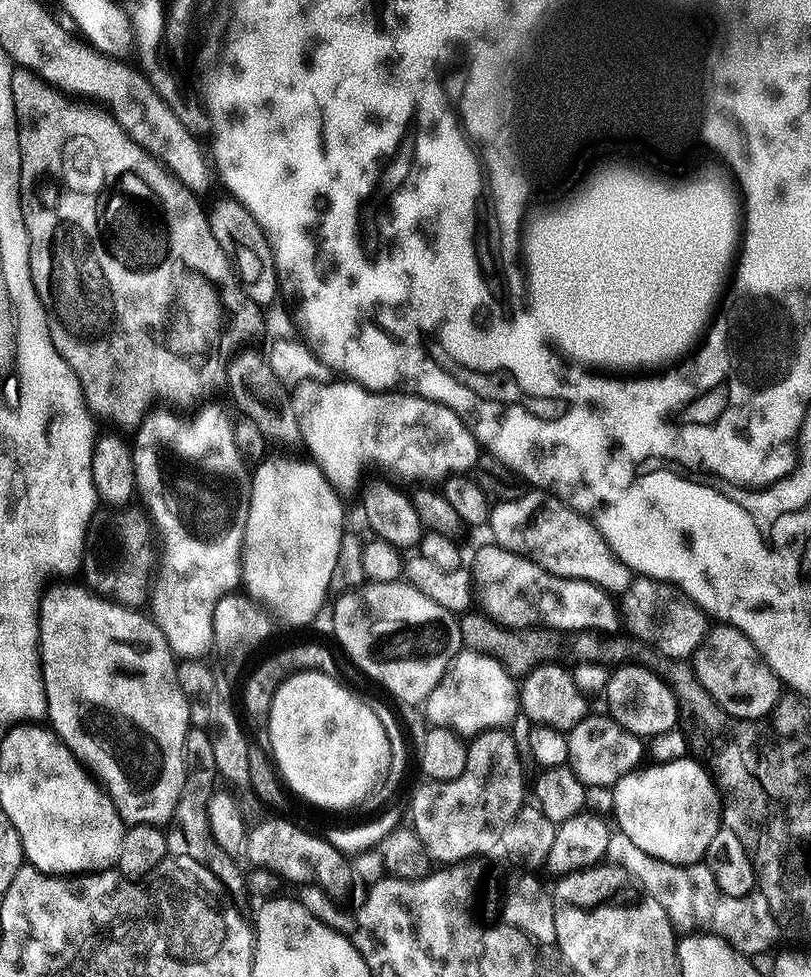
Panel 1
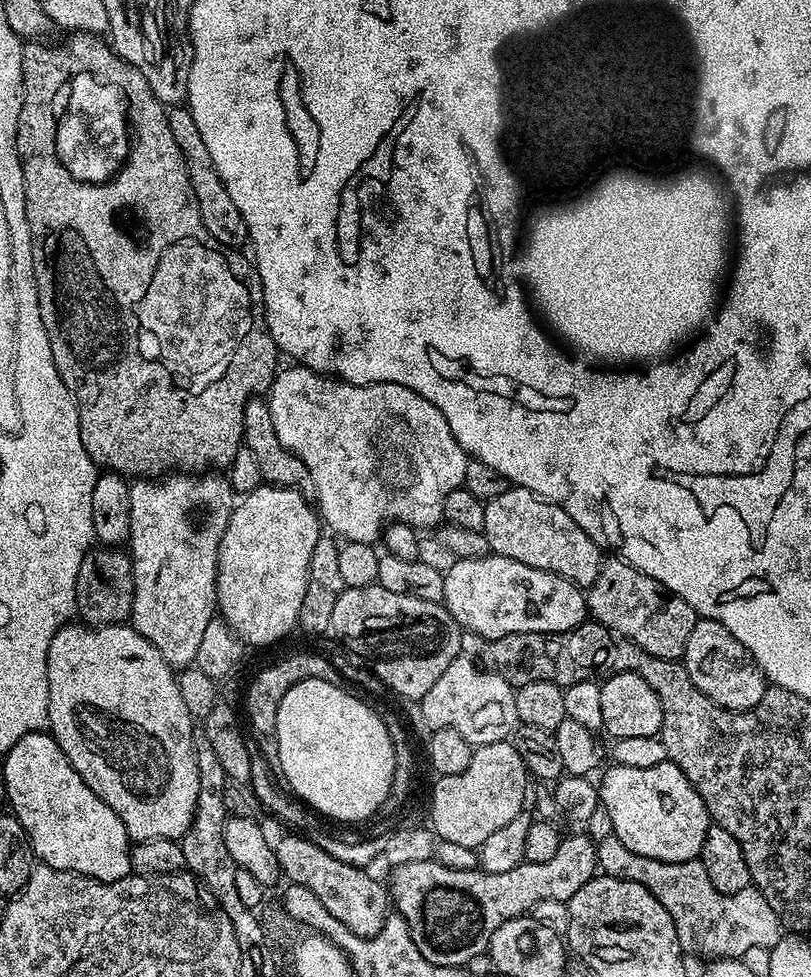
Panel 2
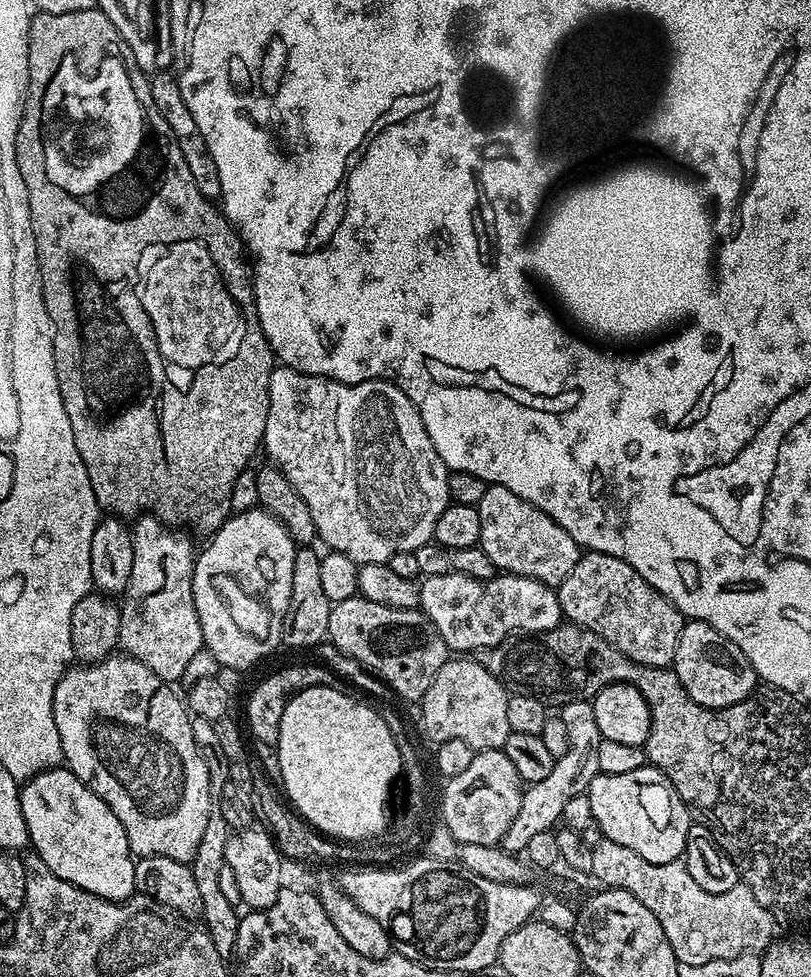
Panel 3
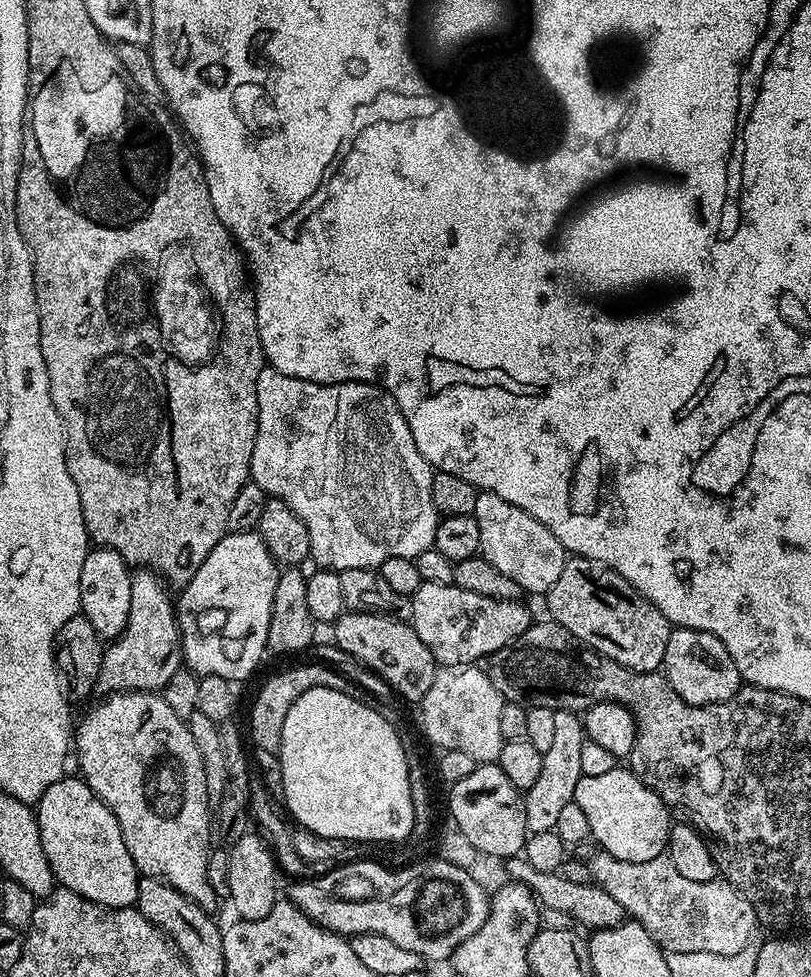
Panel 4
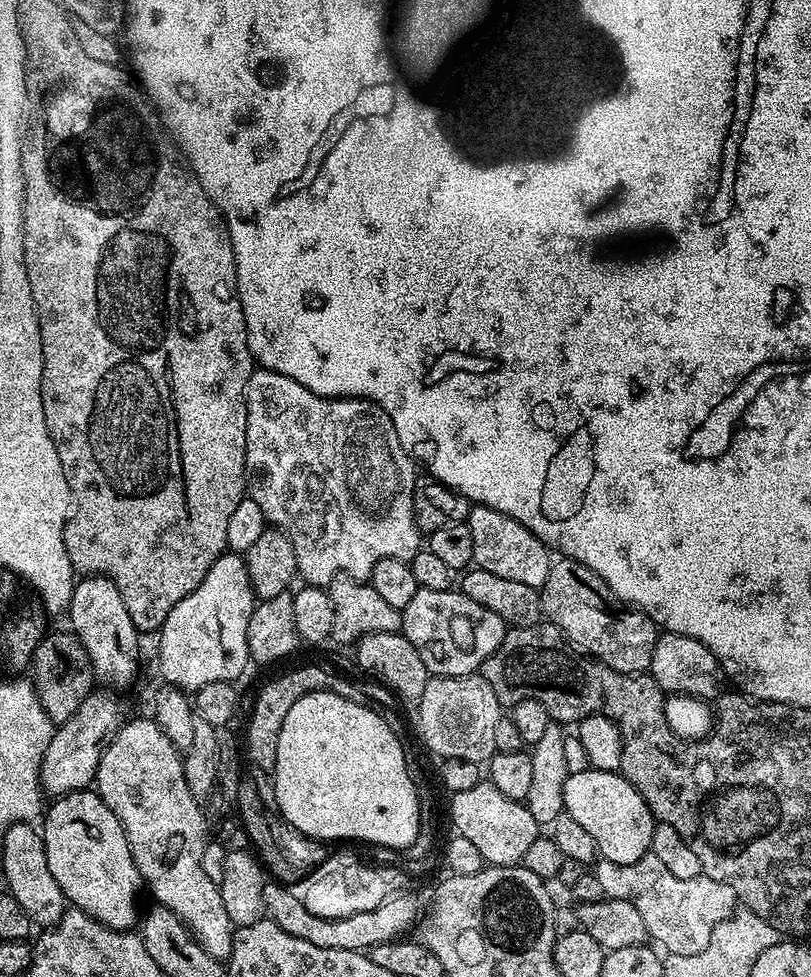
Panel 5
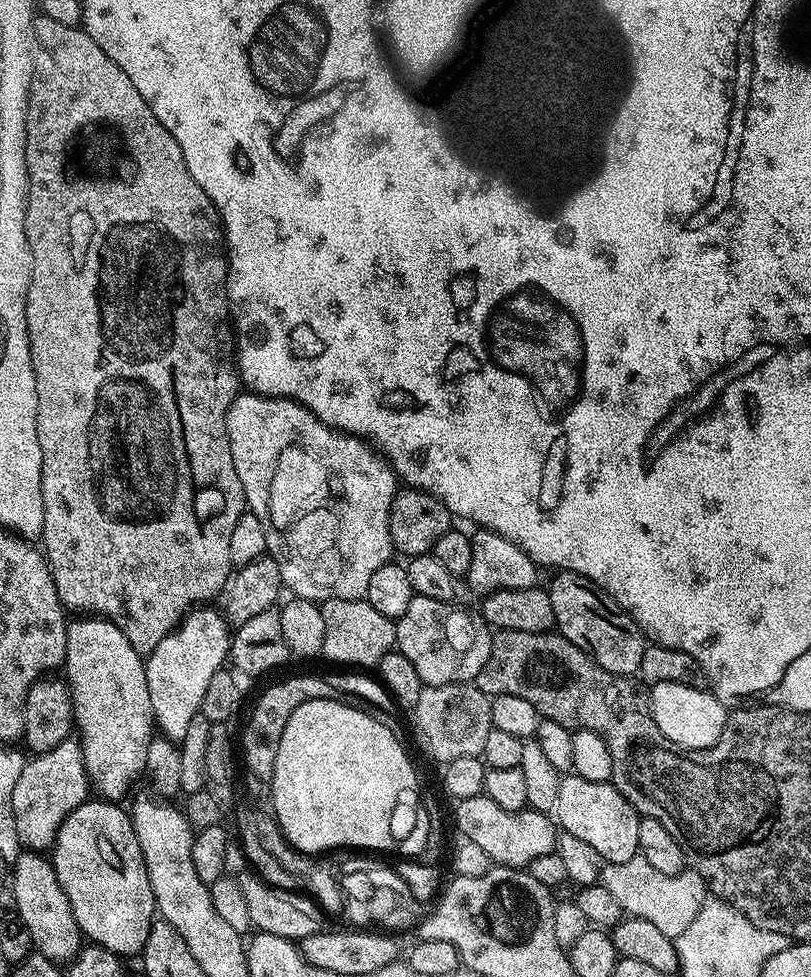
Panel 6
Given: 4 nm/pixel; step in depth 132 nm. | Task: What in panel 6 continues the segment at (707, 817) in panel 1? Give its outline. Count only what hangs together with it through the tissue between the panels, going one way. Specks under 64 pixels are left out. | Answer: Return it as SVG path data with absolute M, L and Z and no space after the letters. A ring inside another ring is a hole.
M565 775L558 786L554 816L563 831L594 846L594 850L598 850L600 857L609 864L630 862L640 851L638 826L642 817L610 782L586 782L586 778L581 776Z

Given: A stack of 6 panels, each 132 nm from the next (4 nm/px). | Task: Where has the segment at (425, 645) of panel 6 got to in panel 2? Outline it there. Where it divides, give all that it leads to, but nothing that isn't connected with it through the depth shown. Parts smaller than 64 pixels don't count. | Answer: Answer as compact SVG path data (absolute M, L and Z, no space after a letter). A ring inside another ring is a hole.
M495 554L457 560L454 566L450 566L450 570L444 573L442 603L463 631L478 634L483 640L502 638L515 632L568 632L585 623L589 615L588 601L580 585L558 574L534 570L534 566L522 566L522 562L514 562L514 558Z

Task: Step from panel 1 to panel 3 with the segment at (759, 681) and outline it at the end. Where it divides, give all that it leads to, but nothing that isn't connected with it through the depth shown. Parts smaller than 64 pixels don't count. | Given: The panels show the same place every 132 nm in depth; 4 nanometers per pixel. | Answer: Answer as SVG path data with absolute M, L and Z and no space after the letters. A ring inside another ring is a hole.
M688 620L685 623L682 634L678 634L678 650L674 650L670 667L678 674L678 682L686 686L686 694L690 694L698 706L734 706L751 696L758 687L758 677L754 666L750 666L750 658L746 658L746 654L742 654L726 634L718 634L718 630L705 620Z

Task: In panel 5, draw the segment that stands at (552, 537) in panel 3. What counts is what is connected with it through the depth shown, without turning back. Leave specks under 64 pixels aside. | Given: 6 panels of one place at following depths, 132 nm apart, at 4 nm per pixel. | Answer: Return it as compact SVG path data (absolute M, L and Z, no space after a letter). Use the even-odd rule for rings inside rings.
M476 506L469 511L467 524L474 537L475 567L490 570L490 574L499 574L502 578L511 578L514 582L523 582L525 586L541 589L552 569L553 553L522 522L510 518L493 508Z

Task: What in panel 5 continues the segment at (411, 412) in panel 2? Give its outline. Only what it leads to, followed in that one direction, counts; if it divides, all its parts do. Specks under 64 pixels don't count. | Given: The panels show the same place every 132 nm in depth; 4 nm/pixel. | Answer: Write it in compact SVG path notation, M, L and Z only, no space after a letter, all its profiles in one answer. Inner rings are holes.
M257 367L253 371L246 389L246 454L244 470L246 473L246 492L258 506L262 506L265 521L271 527L278 528L290 538L296 555L296 570L301 577L305 576L312 586L327 586L333 578L341 574L351 576L354 580L367 581L372 575L374 566L382 562L382 558L398 558L411 561L412 557L422 548L422 533L416 524L416 484L417 465L411 456L406 454L402 442L398 438L398 430L394 430L394 422L386 410L382 410L371 400L355 398L329 398L319 396L306 386L294 382L294 378L286 378L284 374L272 372L268 368Z

